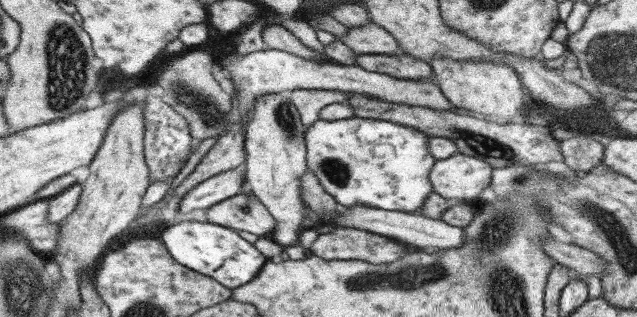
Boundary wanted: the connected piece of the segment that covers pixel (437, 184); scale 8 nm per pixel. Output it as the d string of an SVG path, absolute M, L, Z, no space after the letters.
M459 152L435 160L429 171L432 192L444 199L475 199L491 180L491 167L478 157Z

